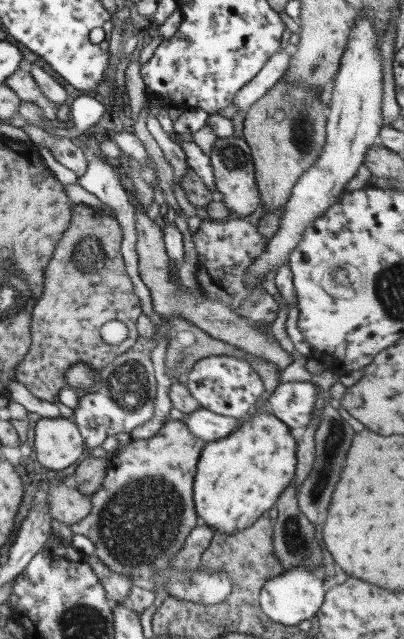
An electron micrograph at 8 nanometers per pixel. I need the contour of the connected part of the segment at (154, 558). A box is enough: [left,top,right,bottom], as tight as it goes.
[68,419,231,605]

